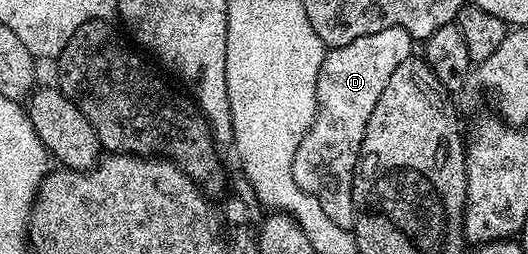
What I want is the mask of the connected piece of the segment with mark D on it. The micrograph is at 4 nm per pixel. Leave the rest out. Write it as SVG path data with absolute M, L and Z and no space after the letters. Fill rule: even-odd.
M391 27L358 37L350 45L333 47L325 54L316 82L316 116L298 145L298 153L294 153L292 172L302 190L310 193L310 197L318 197L318 205L322 205L330 221L351 225L356 219L352 178L362 137L370 113L374 113L374 105L378 105L378 97L382 97L382 89L386 89L394 69L413 58L412 46L412 34L401 27Z

